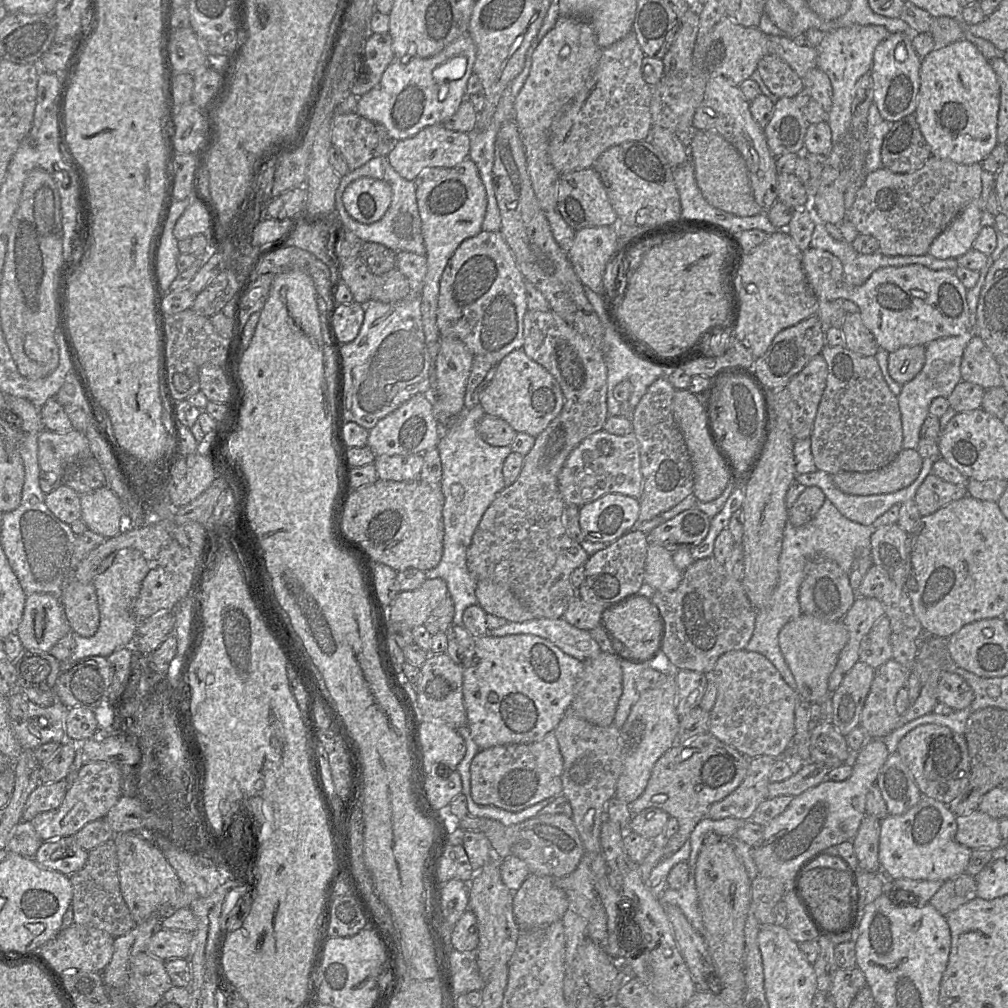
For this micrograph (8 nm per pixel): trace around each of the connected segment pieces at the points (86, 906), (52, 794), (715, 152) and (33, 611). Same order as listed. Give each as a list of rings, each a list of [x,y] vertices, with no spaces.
[[[113,838],[89,851],[83,868],[68,877],[72,886],[73,923],[103,930],[113,938],[126,934],[135,926],[120,892],[117,849]]]
[[[61,780],[49,784],[40,784],[29,795],[22,812],[23,821],[31,821],[42,812],[57,809],[66,796],[69,783]]]
[[[695,130],[689,140],[689,155],[697,185],[712,206],[737,216],[754,216],[765,212],[754,198],[749,173],[742,157],[727,139],[715,131]]]
[[[45,593],[26,597],[23,617],[16,631],[25,650],[49,653],[68,633],[74,632],[58,598]]]

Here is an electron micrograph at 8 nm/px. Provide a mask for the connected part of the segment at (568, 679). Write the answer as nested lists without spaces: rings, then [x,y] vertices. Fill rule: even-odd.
[[[535,635],[473,636],[477,663],[463,667],[463,698],[469,734],[479,749],[527,744],[554,732],[582,673],[578,659]]]

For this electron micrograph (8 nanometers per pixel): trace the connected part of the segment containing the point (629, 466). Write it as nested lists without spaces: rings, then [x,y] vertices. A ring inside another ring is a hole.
[[[604,430],[584,439],[568,456],[559,476],[559,490],[566,506],[583,507],[609,494],[639,499],[642,491],[641,454],[632,435],[613,435]]]

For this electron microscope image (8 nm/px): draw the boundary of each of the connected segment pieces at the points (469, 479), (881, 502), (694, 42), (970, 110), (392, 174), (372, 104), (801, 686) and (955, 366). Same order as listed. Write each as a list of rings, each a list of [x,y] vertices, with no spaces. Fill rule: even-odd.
[[[479,404],[464,408],[457,416],[449,419],[436,446],[442,466],[440,485],[444,496],[443,552],[439,563],[424,573],[427,579],[441,579],[446,584],[454,605],[453,625],[462,625],[465,609],[477,604],[477,580],[467,566],[467,550],[484,512],[497,493],[506,486],[503,465],[512,453],[510,447],[491,446],[479,436],[477,425],[484,415]]]
[[[923,458],[923,463],[918,477],[907,487],[894,491],[891,493],[874,494],[874,495],[850,495],[843,493],[834,486],[831,480],[831,475],[823,471],[815,471],[807,474],[800,474],[796,476],[796,480],[806,487],[818,487],[826,496],[827,500],[830,500],[834,506],[848,519],[860,523],[862,525],[871,525],[873,522],[885,513],[890,507],[894,505],[900,505],[901,503],[914,499],[915,493],[924,479],[931,473],[931,467],[937,458]]]
[[[691,9],[685,13],[681,24],[676,31],[674,40],[666,54],[663,56],[663,76],[661,80],[650,86],[652,94],[651,115],[652,127],[663,128],[678,134],[687,134],[694,131],[693,118],[701,103],[707,81],[714,76],[723,76],[740,85],[757,70],[759,61],[768,54],[776,54],[783,59],[800,77],[803,77],[810,69],[817,67],[817,47],[810,45],[798,45],[789,36],[776,36],[762,32],[759,27],[745,27],[733,21],[729,17],[723,17],[709,32],[703,36],[697,36],[699,29],[699,15]]]
[[[963,38],[921,58],[915,116],[932,156],[955,163],[981,163],[997,143],[1000,86],[991,62]]]
[[[387,156],[373,158],[361,167],[350,170],[346,175],[340,175],[340,183],[335,196],[335,208],[341,215],[345,229],[356,235],[362,242],[379,243],[394,252],[411,251],[425,255],[422,222],[416,198],[416,181],[410,181],[400,176],[390,164]],[[361,177],[371,177],[386,182],[392,192],[390,207],[380,219],[372,223],[360,223],[354,220],[349,216],[342,203],[342,195],[346,187]]]
[[[469,33],[459,36],[432,57],[396,58],[384,71],[379,83],[364,95],[358,96],[356,113],[385,128],[395,140],[415,135],[432,124],[441,124],[466,99],[466,87],[474,74],[475,61],[476,46]]]
[[[802,613],[781,628],[778,635],[780,650],[794,676],[801,701],[821,704],[829,697],[832,693],[829,692],[829,677],[847,640],[848,631],[842,619],[819,619]]]
[[[963,332],[956,336],[939,337],[925,345],[925,362],[919,373],[909,382],[901,384],[897,395],[903,429],[903,448],[916,449],[920,440],[920,429],[929,416],[929,406],[937,397],[948,397],[956,385],[962,381],[961,363],[964,350],[973,332]]]

